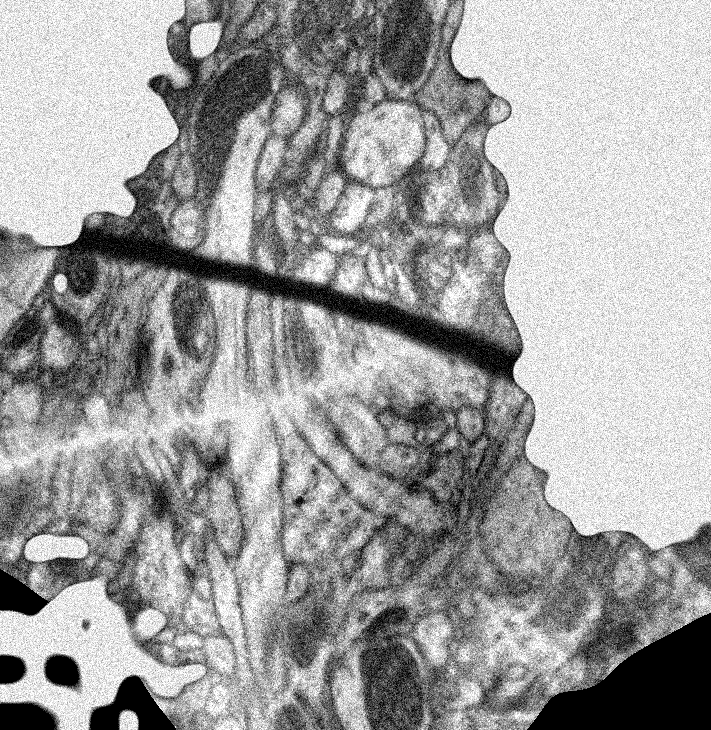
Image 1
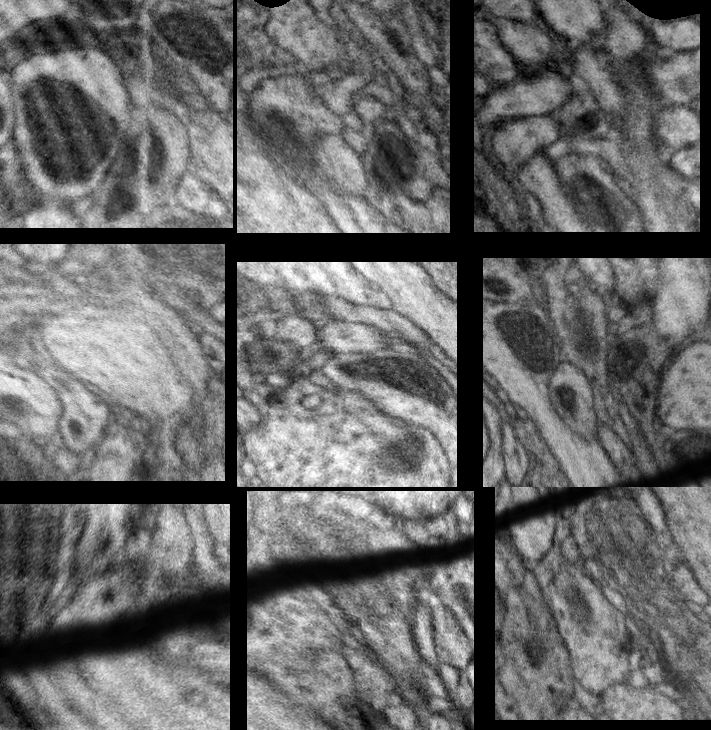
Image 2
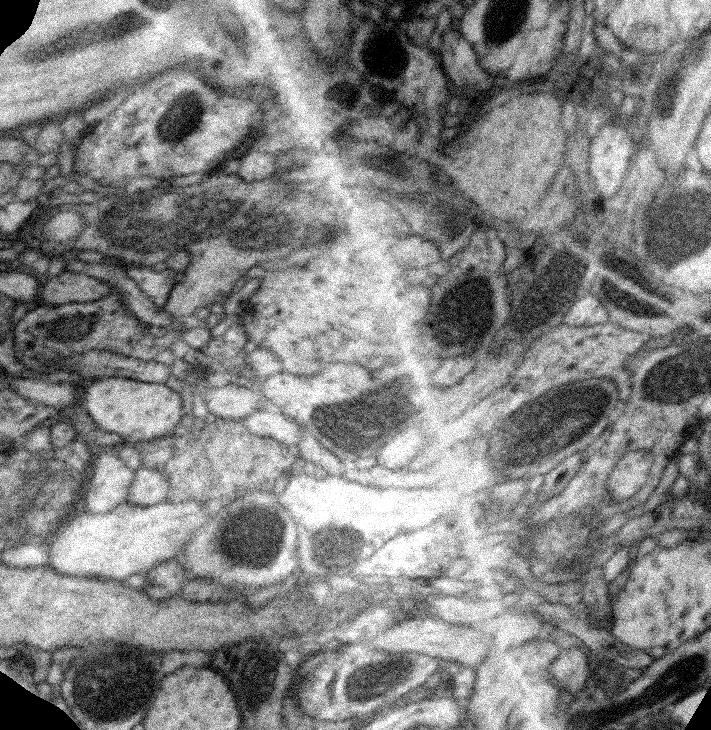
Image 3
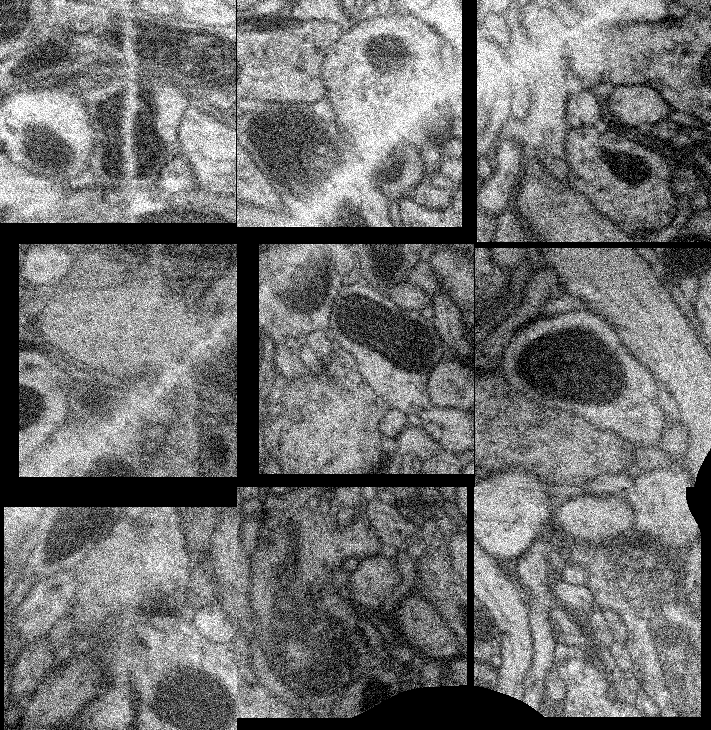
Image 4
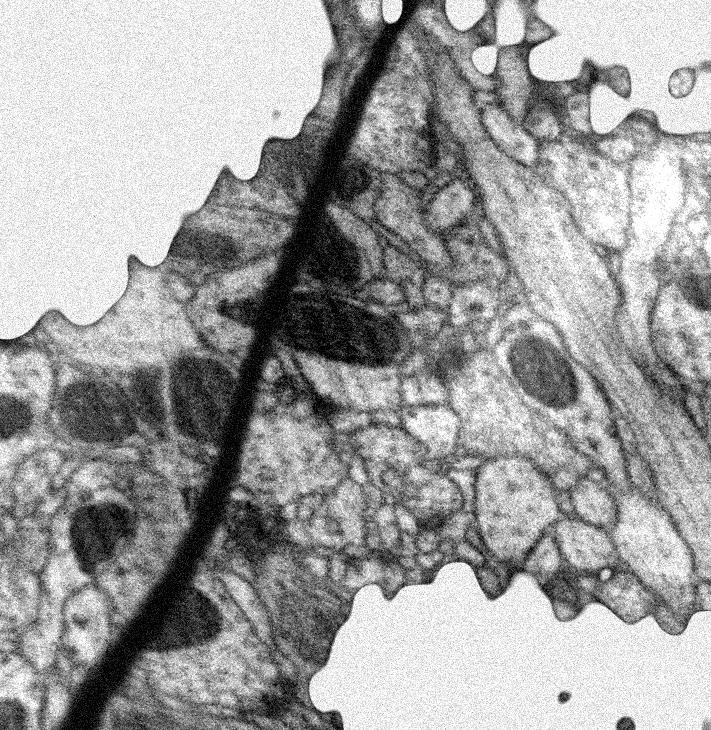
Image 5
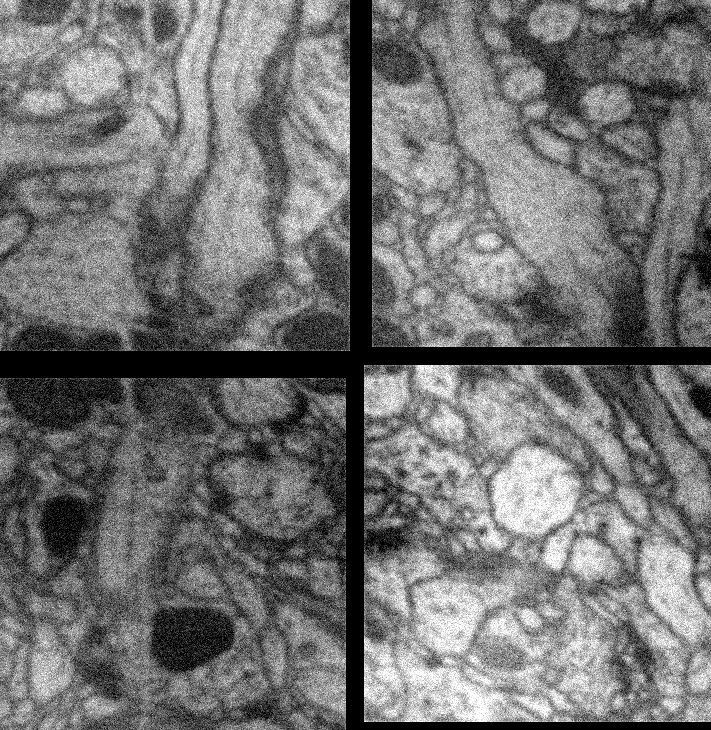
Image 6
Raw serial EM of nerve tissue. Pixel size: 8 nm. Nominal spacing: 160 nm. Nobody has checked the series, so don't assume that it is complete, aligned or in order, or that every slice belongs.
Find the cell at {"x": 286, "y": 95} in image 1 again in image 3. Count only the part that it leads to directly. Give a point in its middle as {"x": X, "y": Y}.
{"x": 108, "y": 484}

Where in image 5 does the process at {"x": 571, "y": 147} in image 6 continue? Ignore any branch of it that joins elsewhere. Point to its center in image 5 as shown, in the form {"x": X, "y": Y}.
{"x": 518, "y": 143}

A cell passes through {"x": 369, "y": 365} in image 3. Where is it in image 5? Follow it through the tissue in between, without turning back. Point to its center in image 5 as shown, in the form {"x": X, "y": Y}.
{"x": 280, "y": 455}

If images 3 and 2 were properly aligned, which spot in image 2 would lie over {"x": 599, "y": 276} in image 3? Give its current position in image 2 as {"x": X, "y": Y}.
{"x": 150, "y": 193}

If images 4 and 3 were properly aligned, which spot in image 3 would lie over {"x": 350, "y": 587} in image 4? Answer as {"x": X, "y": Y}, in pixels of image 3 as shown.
{"x": 167, "y": 262}

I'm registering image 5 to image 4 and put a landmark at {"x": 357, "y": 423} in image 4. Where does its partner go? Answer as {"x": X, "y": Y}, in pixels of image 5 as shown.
{"x": 327, "y": 431}

